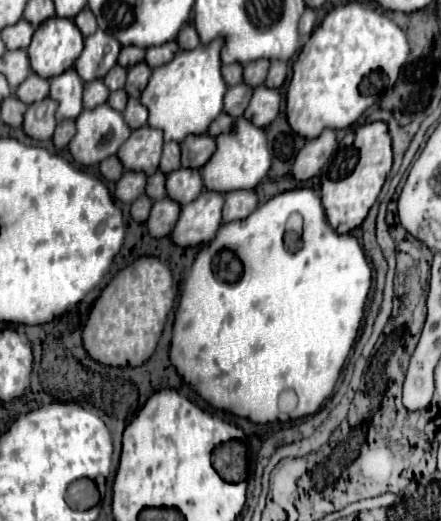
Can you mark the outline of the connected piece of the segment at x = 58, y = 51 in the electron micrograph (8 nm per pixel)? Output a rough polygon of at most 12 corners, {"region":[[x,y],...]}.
{"region":[[52,17],[32,35],[30,65],[44,79],[74,65],[84,39]]}

